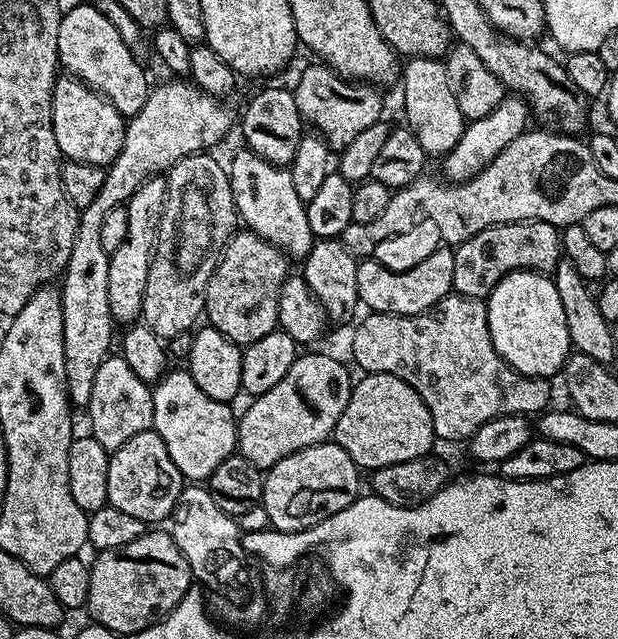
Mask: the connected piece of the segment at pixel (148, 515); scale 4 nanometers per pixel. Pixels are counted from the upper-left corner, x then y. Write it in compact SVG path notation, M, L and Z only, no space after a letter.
M156 430L138 432L138 436L130 436L122 448L111 451L106 476L108 505L138 516L145 524L160 524L163 518L165 521L185 485L186 479L174 468L174 460L170 460L170 452L166 452L166 444L162 444L162 436L158 436Z

